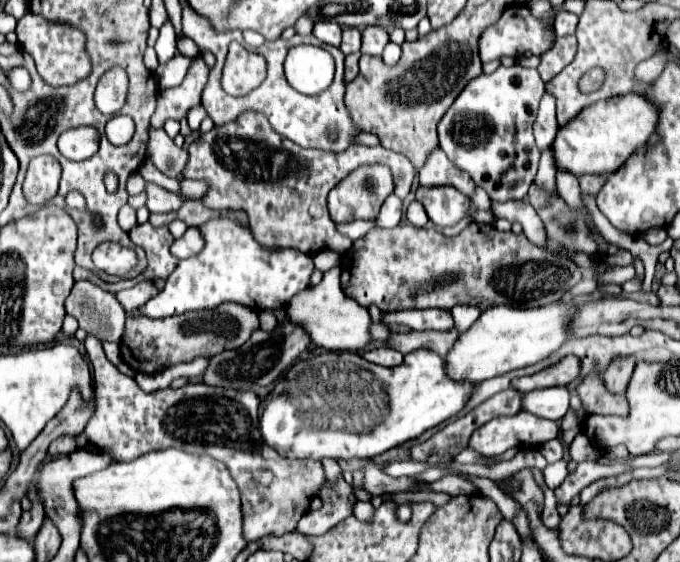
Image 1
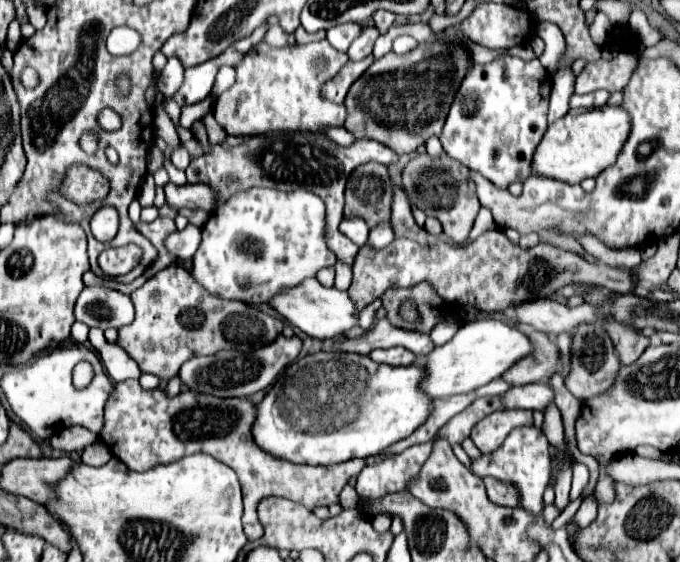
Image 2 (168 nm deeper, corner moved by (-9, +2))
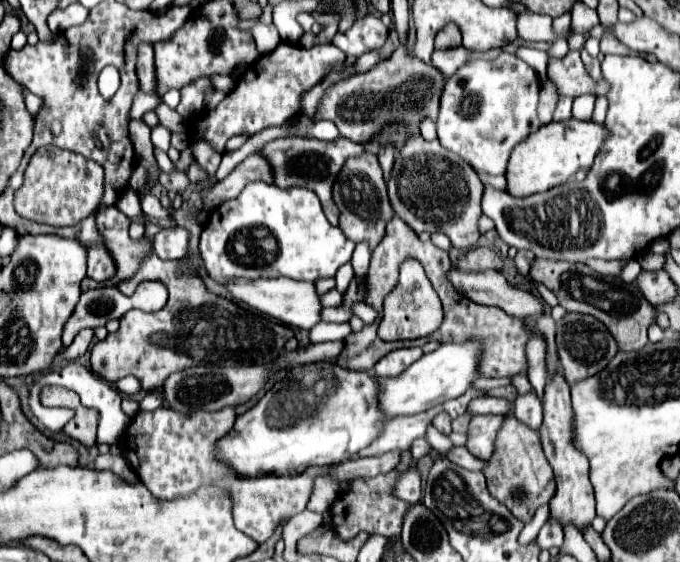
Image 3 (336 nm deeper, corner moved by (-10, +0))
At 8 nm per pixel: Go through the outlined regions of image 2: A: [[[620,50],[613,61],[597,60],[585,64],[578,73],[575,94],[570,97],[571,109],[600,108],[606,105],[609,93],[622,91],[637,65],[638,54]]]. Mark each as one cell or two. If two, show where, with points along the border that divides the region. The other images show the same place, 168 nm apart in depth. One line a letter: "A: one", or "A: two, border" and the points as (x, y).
A: two, border (609, 92), (601, 89), (583, 94), (575, 93)

